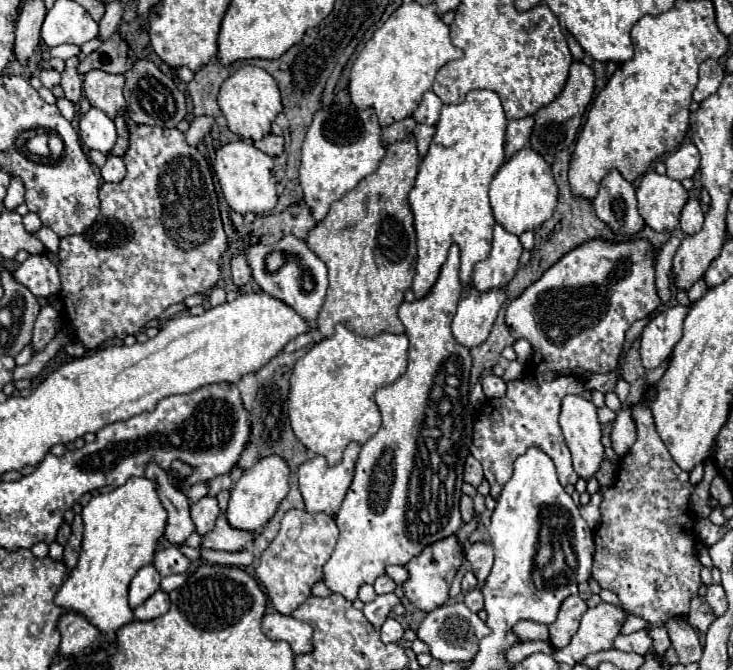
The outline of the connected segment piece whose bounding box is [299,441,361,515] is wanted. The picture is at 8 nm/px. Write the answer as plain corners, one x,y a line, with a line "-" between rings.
353,441
345,449
343,459
337,465
327,465
325,457
315,455
313,459
305,461
299,467
299,491
301,491
303,499
305,499
305,509
309,513
327,513
327,515
335,515
337,513
337,509
341,507
343,497
345,497
345,493
347,493
347,489
349,489
349,485
353,481
353,469
355,469
355,461
357,461
359,449
361,449
361,445

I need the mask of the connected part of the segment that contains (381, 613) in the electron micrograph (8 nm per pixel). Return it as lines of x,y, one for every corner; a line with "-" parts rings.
387,593
385,595
377,595
375,601
371,603
365,603
365,609
363,609
363,615
367,617
367,621
375,627
381,627
383,621
387,619
389,611
395,607
395,605
400,604
401,601
397,599
395,593

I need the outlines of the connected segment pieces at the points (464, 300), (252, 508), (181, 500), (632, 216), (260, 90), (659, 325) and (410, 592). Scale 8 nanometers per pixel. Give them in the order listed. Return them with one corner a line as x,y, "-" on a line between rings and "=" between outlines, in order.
471,287
459,301
459,307
457,307
457,315
453,317
453,335
455,339
465,345
465,347
477,347
481,345
489,333
491,333
491,327
493,327
493,321
497,317
497,311
501,309
505,301
505,289
497,289
497,291
477,291
475,287
=
269,455
265,459
259,459
251,469
243,471
235,487
231,489
231,499
227,507
227,519
237,529
247,531
259,531
273,515
281,499
289,491
289,465
279,455
=
155,463
147,465
145,477
157,483
157,493
159,493
161,505
165,507
165,511
169,515
163,537
173,545
181,545
195,531
195,525
189,515
189,501
187,501
185,493
181,489
177,489
171,483
169,475
=
611,171
593,201
597,217
617,235
637,235
645,229
645,221
637,211
635,187
621,177
619,171
=
243,65
239,67
233,75
229,75
221,89
219,89
219,97
217,97
219,109
227,119
227,127
241,135
243,139
251,139
251,141
259,141
265,135
271,133
271,123
275,121
277,113
281,113
281,95
277,89
277,83
273,81
273,77
259,69
259,67
251,67
251,65
=
675,305
659,313
641,333
641,359
645,369
659,367
673,351
681,339
683,319
689,313
689,307
=
449,535
437,543
431,543
429,547
425,547
425,551
421,551
421,555
413,557
405,567
409,571
409,579
403,583
403,591
405,591
405,597
421,611
429,613
433,611
435,607
443,605
447,599
449,599
449,587
451,587
451,581
457,573
457,569
461,567
461,561
463,561
465,553
463,553
463,547
461,543
457,541
457,535

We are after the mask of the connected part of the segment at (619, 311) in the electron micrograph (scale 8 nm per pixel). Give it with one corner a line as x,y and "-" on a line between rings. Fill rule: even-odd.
593,239
593,241
589,241
589,243
583,243
581,247
573,249
573,251
567,253
567,255
563,255
549,271
545,271
545,275
543,275
537,283
533,283
531,287
527,287
521,297
517,297
515,301
509,303
507,313
505,313
505,321
507,321
507,327
509,327
511,335
513,335
515,339
527,339
527,341
533,345
533,351
535,351
535,353
533,353
531,365
529,365
531,371
527,371
527,375
525,375
523,379
509,381
509,383
507,383
507,393
505,393
503,397
499,397
499,399
491,399
491,401
485,405
485,409
477,415
477,421
475,421
473,443
471,443
471,455
483,465
485,479
489,481
489,485
491,485
491,495
493,495
495,499
497,499
497,495
501,493
501,487
503,487
503,485
509,481
509,477
511,477
513,461
515,461
519,455
523,455
531,445
541,447
541,449
555,461
557,475
559,475
559,481
561,481
563,485
567,485
567,483
575,485
575,483
577,483
579,475
577,475
577,471
575,471
573,465
571,465
571,453
569,453
569,447
567,447
567,443
565,443
565,437
563,437
561,425
559,425
559,411
561,411
561,399
563,399
565,395
569,395
569,393
579,393
579,395
591,399
591,393
583,387
583,381
581,381
581,379
577,379
577,377
565,377
565,375
555,375
553,369
583,367
583,369
589,369
589,371
595,371
595,373
609,373
611,369
617,369
617,367
619,367
619,355
621,355
621,349
623,349
623,343
625,343
625,333
627,333
627,329
629,329
637,319
643,319
643,317
647,317
649,313
653,313
659,305
661,305
661,301
659,301
659,295
657,295
657,289
655,289
655,253
653,253
651,243
649,243
649,241
643,241
643,239
641,239
641,241
629,241
629,243
611,243
611,241
603,241
603,239
-
591,291
595,291
595,295
601,295
601,299
599,299
599,301
601,301
601,311
583,311
585,307
589,307
589,303
585,301
585,297
587,297
587,293
591,293

